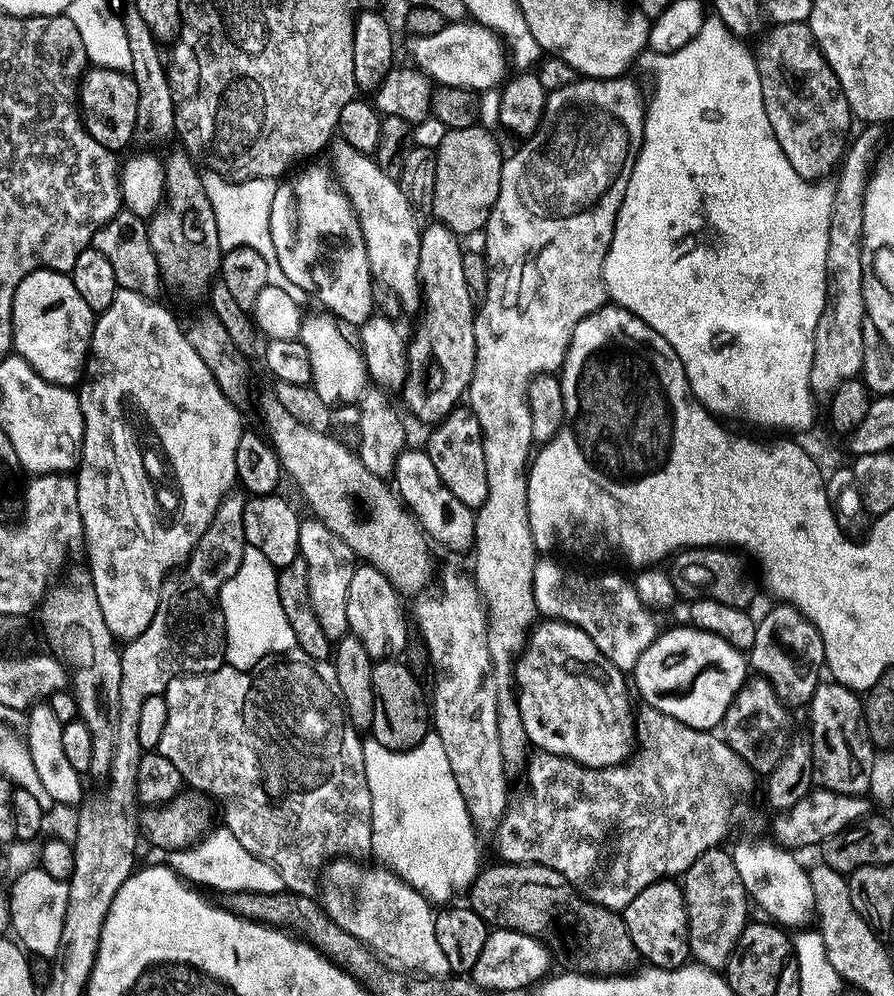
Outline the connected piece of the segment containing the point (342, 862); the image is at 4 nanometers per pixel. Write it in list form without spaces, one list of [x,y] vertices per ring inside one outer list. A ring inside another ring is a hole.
[[[338,858],[327,865],[322,880],[322,903],[329,918],[373,952],[409,973],[424,978],[449,975],[452,967],[446,962],[446,954],[442,954],[442,946],[438,946],[438,934],[434,934],[436,912],[430,901],[389,868],[364,867],[368,866],[347,858]]]

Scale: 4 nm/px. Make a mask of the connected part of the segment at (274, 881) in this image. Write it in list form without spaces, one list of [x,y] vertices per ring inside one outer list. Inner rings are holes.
[[[227,826],[219,827],[213,827],[199,843],[195,843],[191,848],[168,851],[149,847],[147,863],[149,865],[167,864],[179,874],[181,880],[189,885],[199,886],[201,889],[214,888],[218,894],[225,892],[270,894],[285,891],[282,874],[274,865],[246,850],[246,846],[242,846],[242,842],[234,838],[234,834]]]

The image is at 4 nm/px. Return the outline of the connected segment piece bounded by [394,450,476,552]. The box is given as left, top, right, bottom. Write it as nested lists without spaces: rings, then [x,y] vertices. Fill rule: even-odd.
[[[405,450],[396,459],[394,469],[394,488],[403,505],[416,518],[417,524],[424,530],[429,541],[440,543],[452,552],[464,552],[476,543],[476,513],[466,507],[438,478],[438,470],[434,470],[434,462],[430,462],[427,451],[411,452]],[[437,540],[437,542],[436,542]]]

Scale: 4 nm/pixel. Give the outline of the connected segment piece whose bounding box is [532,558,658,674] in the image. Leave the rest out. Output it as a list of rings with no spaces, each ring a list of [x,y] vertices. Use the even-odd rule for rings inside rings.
[[[540,558],[536,562],[532,589],[536,611],[541,617],[578,626],[625,674],[635,669],[638,658],[642,658],[642,650],[646,650],[658,635],[657,617],[639,601],[633,581],[624,576],[583,576],[580,572],[563,572],[552,558]]]

